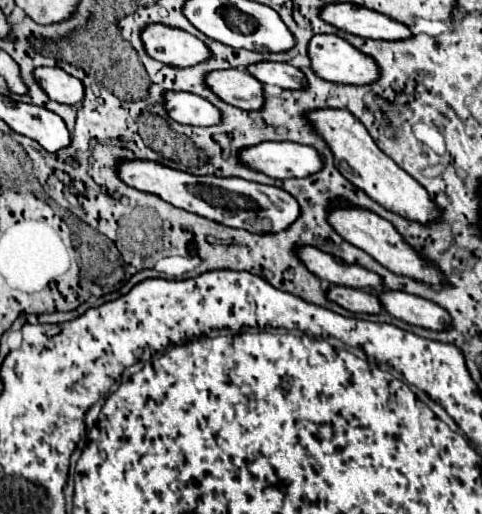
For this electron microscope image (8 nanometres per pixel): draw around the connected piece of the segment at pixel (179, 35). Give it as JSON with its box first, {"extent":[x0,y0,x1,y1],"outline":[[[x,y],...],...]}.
{"extent":[139,23,209,67],"outline":[[[163,23],[145,25],[139,37],[149,57],[173,67],[189,67],[209,57],[209,49],[197,37]]]}

